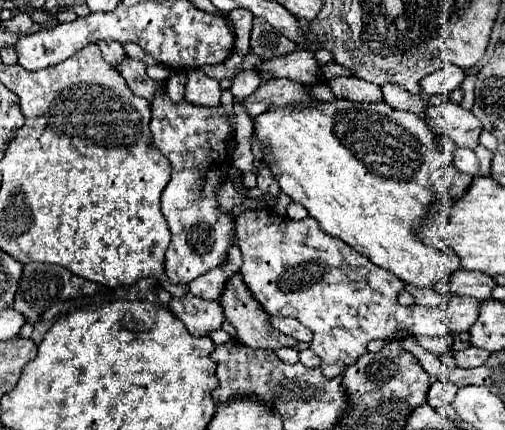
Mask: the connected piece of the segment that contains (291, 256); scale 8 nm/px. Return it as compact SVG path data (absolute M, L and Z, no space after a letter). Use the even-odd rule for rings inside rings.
M244 210L236 216L236 236L244 260L240 272L254 300L270 316L292 316L312 330L314 340L310 342L310 348L320 356L320 370L326 378L342 376L348 366L368 352L368 342L376 338L404 340L408 336L443 337L449 332L462 334L470 330L480 310L480 302L476 298L457 295L448 297L446 306L439 308L398 304L398 292L404 288L402 282L390 270L372 264L366 256L352 250L346 242L324 234L318 228L318 222L310 216L294 222L286 216L276 216L272 210Z

